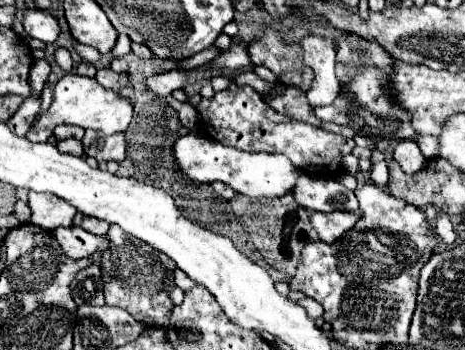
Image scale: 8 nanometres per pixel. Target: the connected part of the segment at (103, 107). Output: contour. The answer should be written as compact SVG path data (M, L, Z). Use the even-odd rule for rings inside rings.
M65 75L63 79L59 79L59 83L55 85L53 91L53 101L49 105L49 109L45 113L41 113L29 127L27 137L31 141L47 141L53 133L53 129L57 125L77 125L83 129L97 129L103 131L105 135L113 135L119 131L125 131L129 121L133 115L133 107L129 103L129 99L115 95L113 91L103 89L97 79L89 79L89 77L81 77L81 75Z

